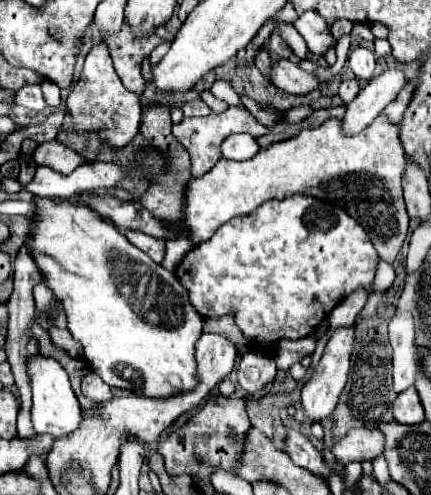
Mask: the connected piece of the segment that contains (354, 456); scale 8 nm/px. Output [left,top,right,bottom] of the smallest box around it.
[332,428,384,462]

